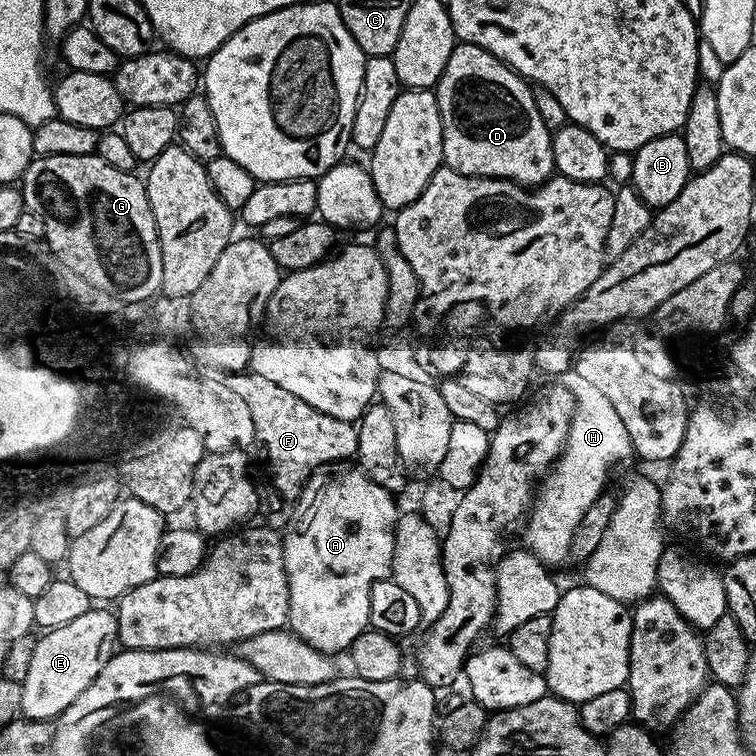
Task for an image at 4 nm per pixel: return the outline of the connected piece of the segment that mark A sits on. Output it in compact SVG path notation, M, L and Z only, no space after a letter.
M353 470L353 472L340 472L337 476L332 476L312 497L303 505L302 511L299 513L298 519L295 521L296 532L289 531L286 536L284 546L284 565L288 571L288 622L287 627L298 638L302 638L310 646L314 646L319 652L327 652L329 654L337 654L343 650L351 649L354 638L358 638L358 634L362 634L369 627L368 615L370 614L370 590L379 580L386 580L392 576L392 560L396 556L396 527L398 521L398 511L396 512L396 504L393 493L386 491L382 486L378 486L378 482L374 482L365 472Z

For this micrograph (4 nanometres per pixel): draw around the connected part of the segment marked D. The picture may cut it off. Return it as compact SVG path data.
M457 43L434 89L442 118L443 163L463 176L488 176L491 180L514 180L517 184L543 184L553 175L552 133L542 126L538 106L534 106L529 81L476 44Z

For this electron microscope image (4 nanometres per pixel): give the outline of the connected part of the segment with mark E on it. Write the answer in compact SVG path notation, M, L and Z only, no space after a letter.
M89 610L82 614L82 618L74 618L74 622L66 622L66 626L49 628L37 639L34 646L34 658L30 661L30 671L24 679L22 690L22 710L29 720L55 721L55 716L60 716L71 709L72 704L80 697L82 690L98 678L102 666L110 659L118 648L116 635L116 617L111 611L95 612Z

